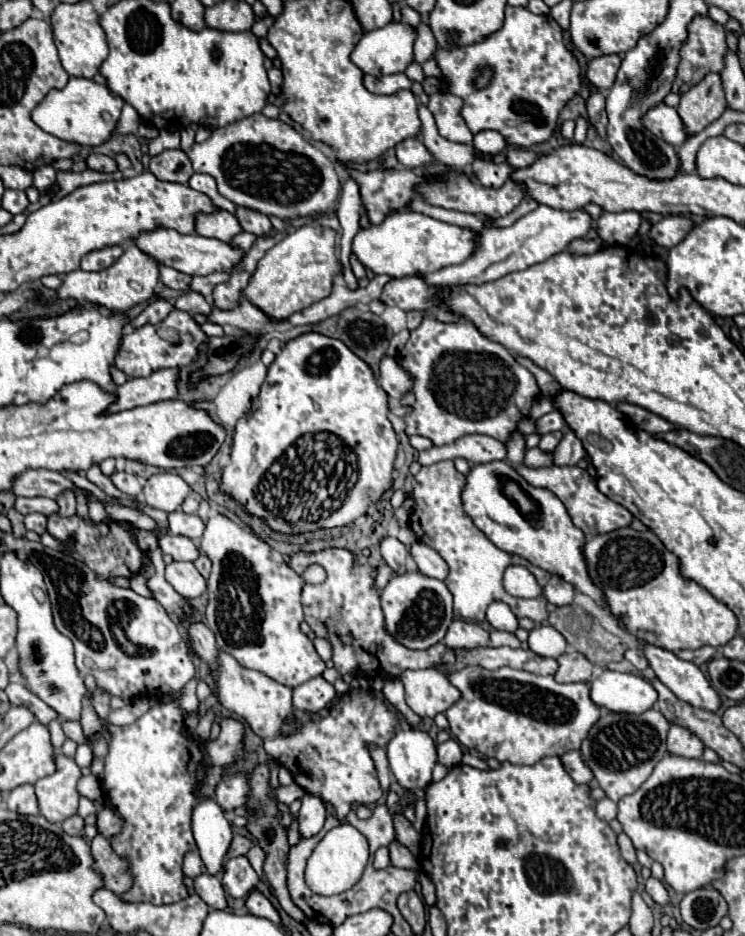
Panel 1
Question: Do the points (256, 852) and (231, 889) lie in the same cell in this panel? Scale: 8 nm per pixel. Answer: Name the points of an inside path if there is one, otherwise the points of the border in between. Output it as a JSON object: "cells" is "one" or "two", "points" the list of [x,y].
{"cells":"two","points":[[246,856],[254,871],[261,878]]}

